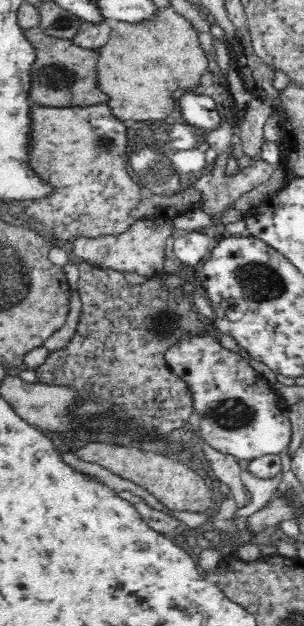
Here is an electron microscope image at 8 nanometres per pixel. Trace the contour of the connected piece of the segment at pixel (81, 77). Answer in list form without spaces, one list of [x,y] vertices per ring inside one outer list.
[[[26,30],[25,36],[33,42],[37,57],[31,66],[31,92],[29,96],[37,105],[44,107],[84,107],[107,102],[107,96],[97,90],[97,62],[99,53],[95,49],[77,46],[72,40],[55,38]]]

